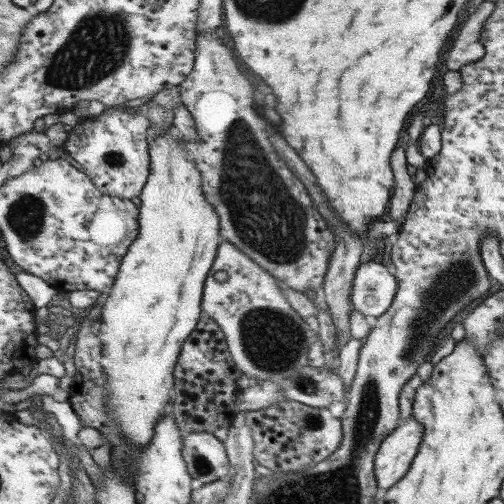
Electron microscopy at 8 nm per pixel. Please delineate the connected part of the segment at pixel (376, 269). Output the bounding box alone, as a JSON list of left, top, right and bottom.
[351,261,398,317]

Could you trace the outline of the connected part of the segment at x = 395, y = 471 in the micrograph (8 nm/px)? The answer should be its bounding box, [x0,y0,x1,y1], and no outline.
[374,416,424,489]

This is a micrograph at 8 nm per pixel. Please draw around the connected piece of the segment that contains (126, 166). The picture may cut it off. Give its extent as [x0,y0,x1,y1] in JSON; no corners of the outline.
[62,105,151,200]

